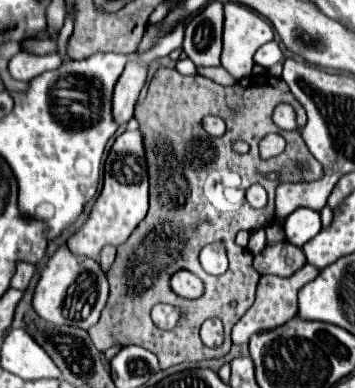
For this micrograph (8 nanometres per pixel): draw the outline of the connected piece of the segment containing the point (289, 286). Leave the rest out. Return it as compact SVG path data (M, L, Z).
M306 264L302 266L298 272L294 272L292 276L288 278L282 278L282 276L262 276L260 282L258 282L258 290L256 290L256 302L252 304L252 308L240 318L240 322L237 322L231 331L231 339L234 344L248 344L251 336L262 332L262 330L274 330L282 324L286 324L288 320L292 320L296 316L296 294L298 290L312 282L316 276L318 276L318 268L312 266L312 264Z

